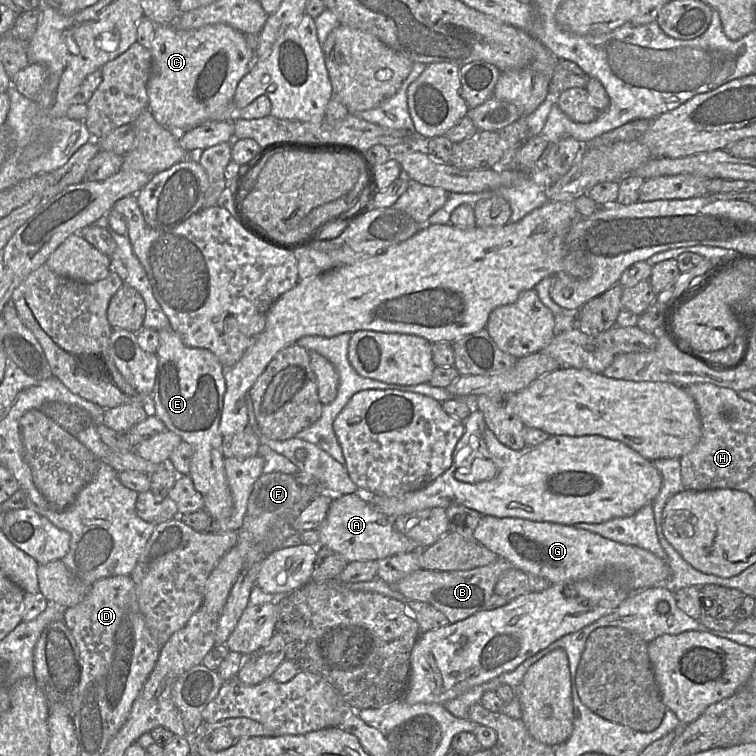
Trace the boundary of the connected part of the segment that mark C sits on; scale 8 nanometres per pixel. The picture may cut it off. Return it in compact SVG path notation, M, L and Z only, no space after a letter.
M223 23L191 30L155 25L149 51L151 70L146 84L147 108L159 125L178 134L207 121L215 121L215 117L233 101L238 82L254 62L245 34Z

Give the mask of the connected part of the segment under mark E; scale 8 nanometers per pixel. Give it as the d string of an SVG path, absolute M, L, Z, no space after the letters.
M171 328L159 332L159 346L156 355L158 357L158 369L148 409L152 415L165 424L166 430L174 432L183 442L191 445L193 456L189 476L193 480L194 487L203 497L204 509L207 513L210 514L214 521L225 521L233 512L233 498L227 481L224 467L225 457L222 452L224 436L219 430L226 392L225 368L211 351L186 346L180 336Z

